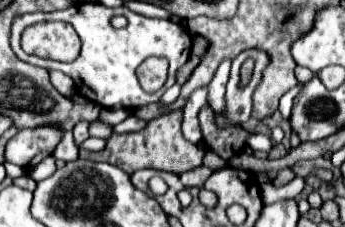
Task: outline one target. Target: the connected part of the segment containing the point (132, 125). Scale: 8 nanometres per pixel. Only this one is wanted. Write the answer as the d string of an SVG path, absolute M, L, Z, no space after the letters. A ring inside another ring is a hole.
M130 114L123 122L113 127L113 132L118 134L136 132L143 129L147 125L147 121L139 119L134 114Z

